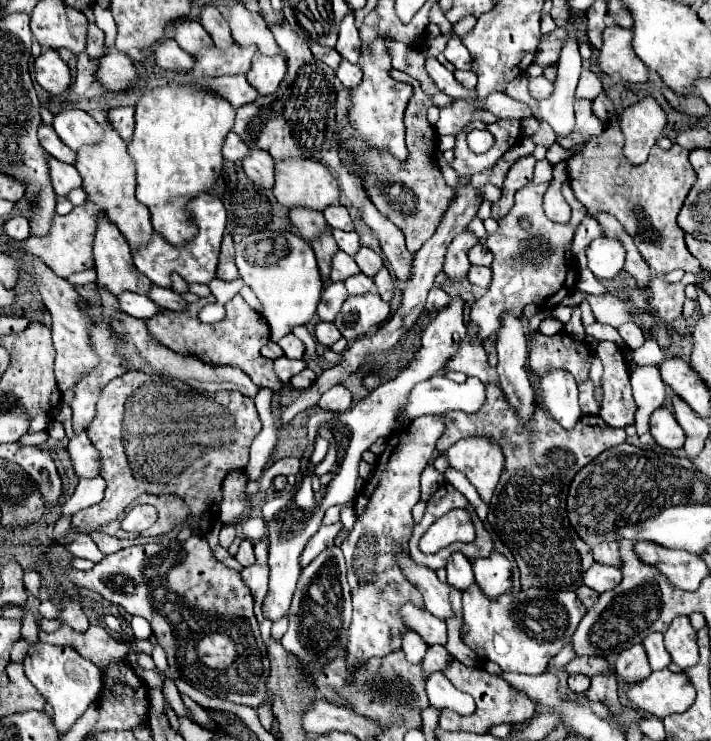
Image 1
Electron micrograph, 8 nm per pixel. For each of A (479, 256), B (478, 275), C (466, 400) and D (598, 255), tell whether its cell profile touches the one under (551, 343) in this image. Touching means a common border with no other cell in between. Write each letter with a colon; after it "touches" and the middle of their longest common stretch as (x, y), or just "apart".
A: apart
B: apart
C: apart
D: apart

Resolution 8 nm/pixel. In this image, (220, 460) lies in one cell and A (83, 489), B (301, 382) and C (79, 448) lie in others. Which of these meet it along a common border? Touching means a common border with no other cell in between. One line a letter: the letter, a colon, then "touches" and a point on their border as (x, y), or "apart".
A: touches (96, 502)
B: apart
C: touches (96, 449)

